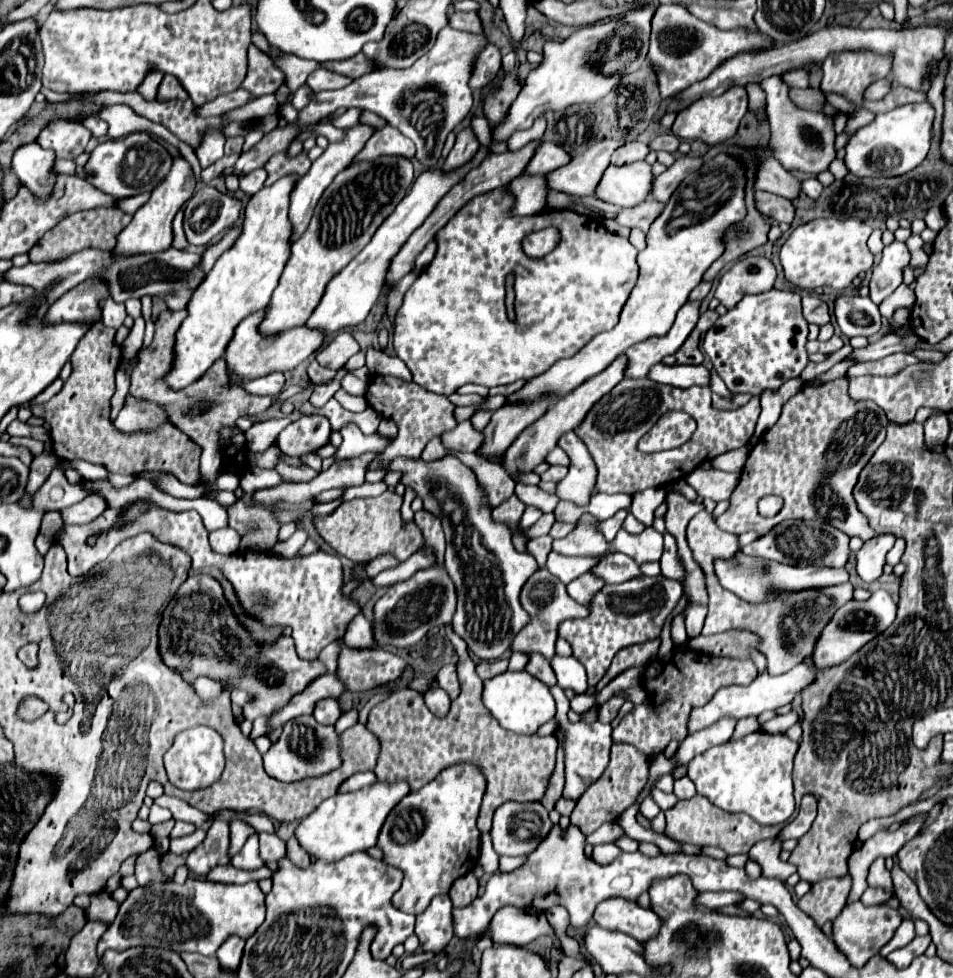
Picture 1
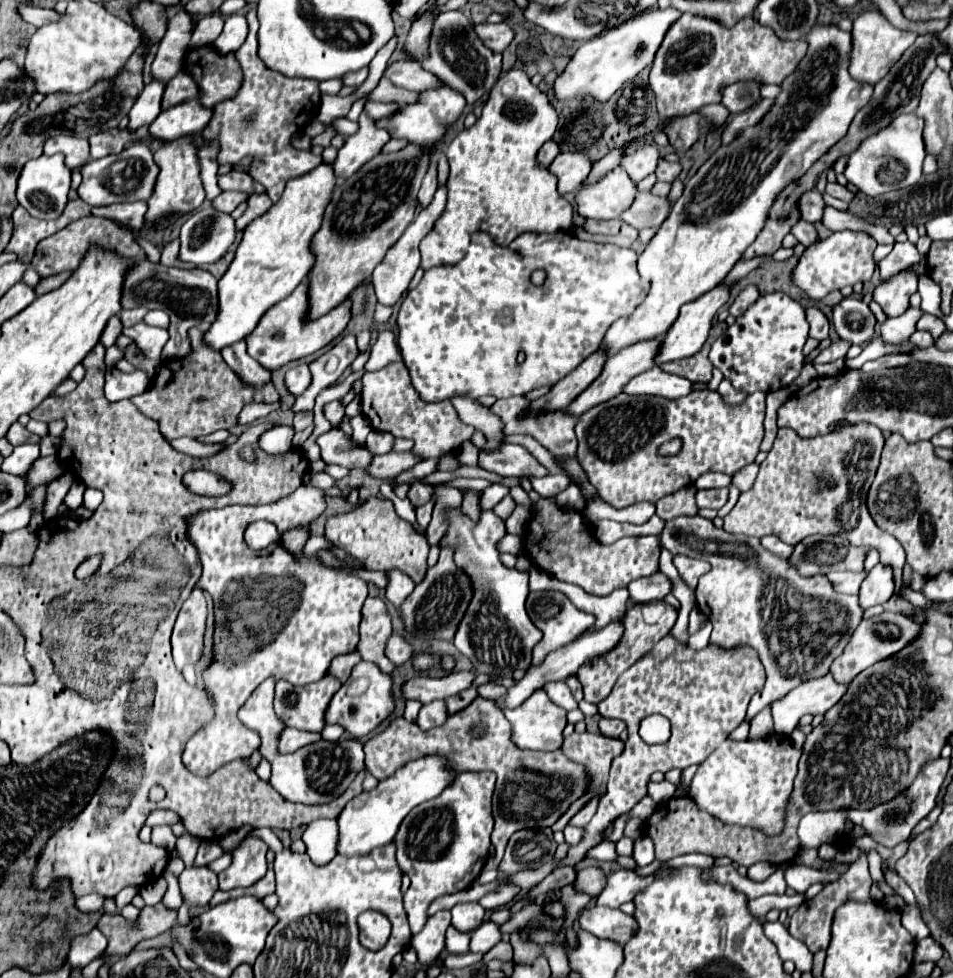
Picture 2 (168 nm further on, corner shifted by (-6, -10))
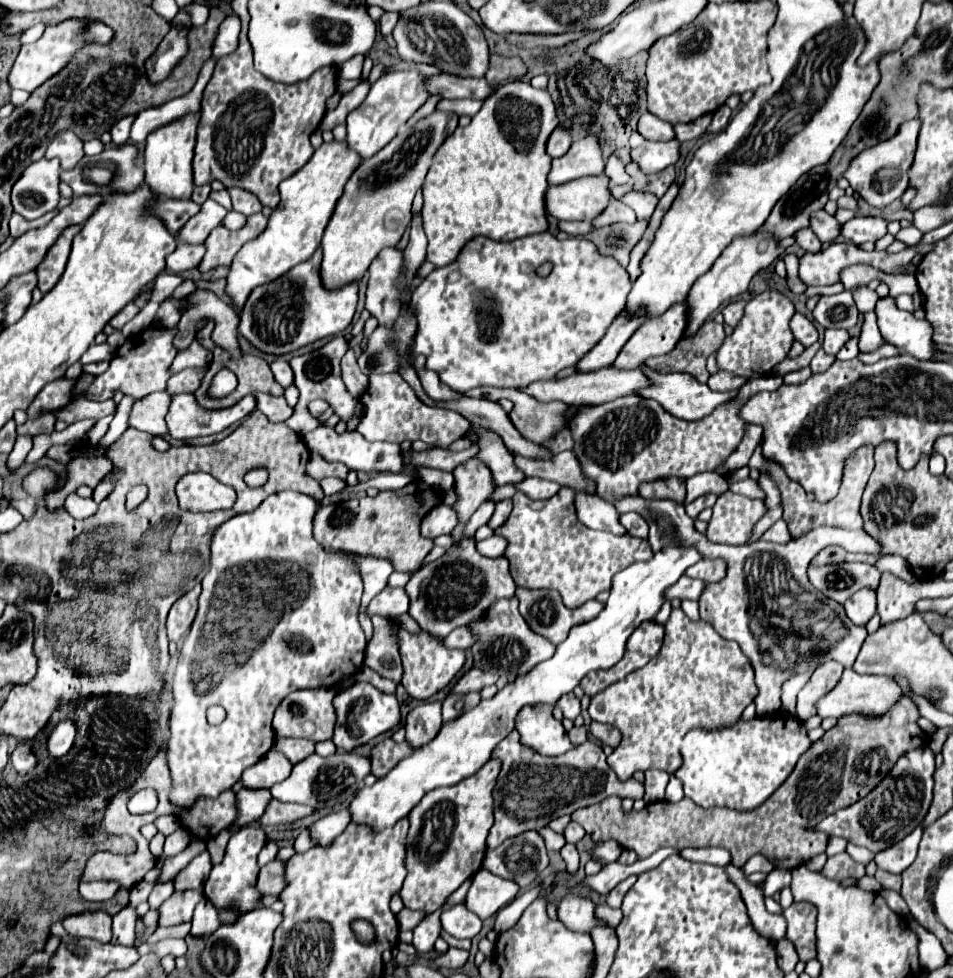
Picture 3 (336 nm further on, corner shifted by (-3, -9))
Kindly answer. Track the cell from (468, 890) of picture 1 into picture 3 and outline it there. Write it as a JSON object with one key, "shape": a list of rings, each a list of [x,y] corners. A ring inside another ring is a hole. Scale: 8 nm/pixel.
{"shape":[[[457,904],[441,914],[443,930],[455,938],[473,938],[481,930],[481,918],[473,914],[465,904]]]}

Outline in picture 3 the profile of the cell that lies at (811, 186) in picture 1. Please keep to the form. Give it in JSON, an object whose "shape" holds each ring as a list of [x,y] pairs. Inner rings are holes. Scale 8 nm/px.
{"shape":[[[853,216],[849,222],[841,224],[841,238],[849,240],[853,244],[865,244],[865,242],[877,242],[887,234],[887,222],[883,218],[873,216]]]}

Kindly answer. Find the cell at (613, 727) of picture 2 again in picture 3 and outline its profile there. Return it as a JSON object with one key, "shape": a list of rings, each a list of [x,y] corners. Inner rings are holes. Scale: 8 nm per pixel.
{"shape":[[[591,722],[591,734],[603,744],[603,746],[617,746],[621,740],[621,732],[611,726],[611,724],[601,724],[601,722]]]}

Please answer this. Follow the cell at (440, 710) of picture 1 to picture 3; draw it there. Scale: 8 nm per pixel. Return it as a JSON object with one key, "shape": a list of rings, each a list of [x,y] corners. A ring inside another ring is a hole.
{"shape":[[[421,702],[405,718],[407,740],[415,748],[431,742],[439,734],[441,726],[441,702]]]}

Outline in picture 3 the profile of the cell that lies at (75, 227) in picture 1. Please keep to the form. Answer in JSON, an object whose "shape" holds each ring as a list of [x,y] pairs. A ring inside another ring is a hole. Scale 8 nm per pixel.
{"shape":[[[81,224],[75,226],[67,226],[61,234],[59,240],[47,250],[47,256],[43,258],[43,262],[35,268],[35,274],[39,278],[39,290],[45,294],[49,292],[61,278],[61,274],[65,272],[65,264],[69,260],[69,252],[71,252],[71,240],[73,236],[81,230]]]}

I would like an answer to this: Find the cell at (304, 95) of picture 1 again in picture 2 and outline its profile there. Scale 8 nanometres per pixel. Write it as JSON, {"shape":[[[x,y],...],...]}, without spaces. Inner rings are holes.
{"shape":[[[346,117],[342,119],[335,119],[332,125],[336,127],[338,133],[344,136],[350,136],[358,130],[358,122],[348,120]]]}

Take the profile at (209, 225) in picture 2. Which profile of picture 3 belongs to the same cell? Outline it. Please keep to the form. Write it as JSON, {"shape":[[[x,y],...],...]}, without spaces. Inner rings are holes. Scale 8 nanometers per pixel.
{"shape":[[[179,242],[175,252],[167,256],[167,272],[171,270],[173,274],[179,274],[189,268],[197,268],[197,264],[205,256],[205,244],[189,244],[189,242]]]}

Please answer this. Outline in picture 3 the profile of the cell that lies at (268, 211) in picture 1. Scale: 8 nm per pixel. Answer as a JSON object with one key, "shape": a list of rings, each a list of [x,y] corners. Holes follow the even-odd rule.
{"shape":[[[333,140],[331,144],[323,142],[323,146],[315,150],[311,160],[299,172],[295,172],[295,176],[279,184],[281,202],[271,212],[267,228],[255,240],[247,242],[237,252],[233,264],[229,266],[225,292],[237,310],[243,310],[247,296],[257,286],[277,280],[293,266],[313,256],[313,252],[321,244],[323,230],[329,222],[335,202],[343,194],[343,186],[353,174],[353,170],[359,166],[359,162],[361,162],[359,154],[351,152],[345,142],[337,142],[337,140]]]}

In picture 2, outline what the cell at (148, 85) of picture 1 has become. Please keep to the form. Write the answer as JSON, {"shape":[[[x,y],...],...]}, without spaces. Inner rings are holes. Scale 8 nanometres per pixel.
{"shape":[[[180,9],[170,19],[168,31],[158,45],[158,53],[152,63],[152,77],[166,83],[180,71],[190,37],[192,37],[192,17],[186,9]]]}

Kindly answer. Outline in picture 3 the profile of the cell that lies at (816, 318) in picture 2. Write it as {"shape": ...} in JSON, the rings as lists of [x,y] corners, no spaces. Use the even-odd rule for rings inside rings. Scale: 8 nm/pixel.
{"shape":[[[797,312],[797,314],[793,316],[793,320],[791,320],[791,330],[793,330],[795,340],[799,340],[799,342],[805,344],[805,346],[815,344],[817,338],[819,338],[819,332],[817,332],[815,324],[813,324],[807,316],[803,316],[803,314],[799,314],[799,312]]]}

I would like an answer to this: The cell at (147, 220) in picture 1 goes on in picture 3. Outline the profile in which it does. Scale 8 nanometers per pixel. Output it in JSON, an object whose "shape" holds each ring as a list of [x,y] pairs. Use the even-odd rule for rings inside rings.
{"shape":[[[199,114],[183,116],[147,136],[145,144],[145,184],[149,190],[161,198],[189,200],[195,188],[193,182],[193,148],[195,148],[195,128]]]}

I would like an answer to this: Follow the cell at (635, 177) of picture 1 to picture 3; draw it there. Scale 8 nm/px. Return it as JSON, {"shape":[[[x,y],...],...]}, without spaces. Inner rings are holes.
{"shape":[[[603,172],[561,186],[549,186],[547,212],[557,220],[595,220],[611,200],[609,176]]]}

